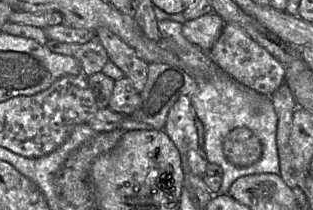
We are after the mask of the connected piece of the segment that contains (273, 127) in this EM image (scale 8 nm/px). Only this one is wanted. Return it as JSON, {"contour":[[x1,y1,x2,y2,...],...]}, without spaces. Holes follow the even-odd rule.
{"contour":[[173,20,157,21,161,39,166,40,196,79,195,90,188,95,194,111,194,116,203,127,203,151,209,163,218,165,222,170,222,182,217,194,228,194,232,183,241,176,250,174,272,173,280,174,279,157,276,144,278,117,272,101,243,84,238,83,222,72,209,58,207,51,190,43,182,34,182,24],[234,128,249,128,260,140,262,155,258,161,247,167,238,167,230,163,223,152,223,140]]}

